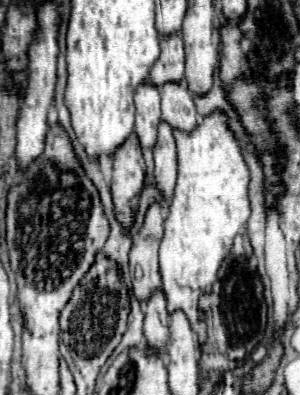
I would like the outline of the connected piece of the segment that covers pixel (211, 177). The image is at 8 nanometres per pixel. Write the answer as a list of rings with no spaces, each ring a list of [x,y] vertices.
[[[222,110],[204,116],[192,132],[174,130],[174,138],[178,146],[178,182],[160,242],[160,274],[168,312],[184,310],[202,342],[206,328],[198,320],[198,298],[202,292],[210,292],[220,262],[250,216],[250,170]]]

